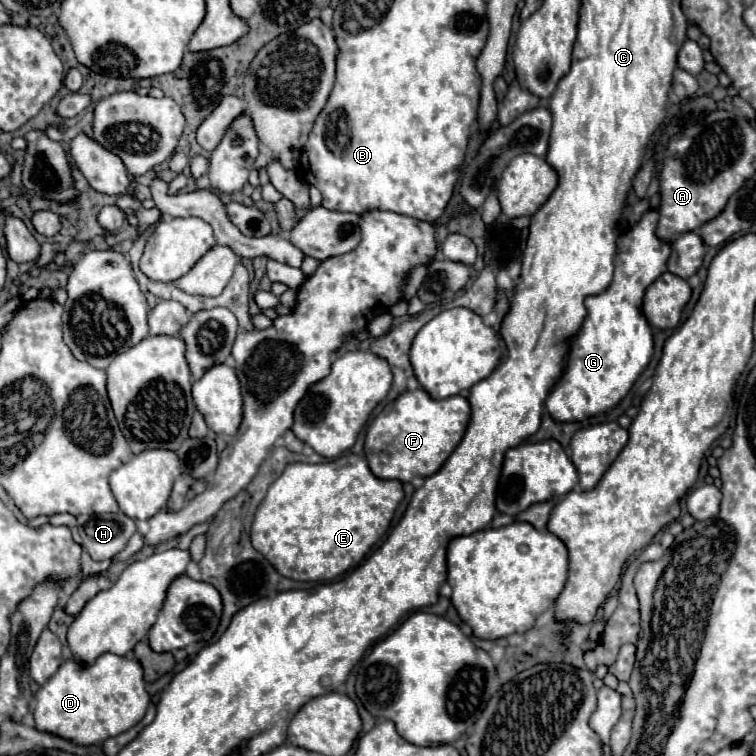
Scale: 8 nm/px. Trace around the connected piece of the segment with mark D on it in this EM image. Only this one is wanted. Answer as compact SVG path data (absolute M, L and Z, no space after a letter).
M110 652L98 656L94 664L84 664L72 656L66 658L58 672L40 686L36 694L32 706L36 728L84 746L104 742L110 736L130 730L144 718L150 702L142 672L138 660Z

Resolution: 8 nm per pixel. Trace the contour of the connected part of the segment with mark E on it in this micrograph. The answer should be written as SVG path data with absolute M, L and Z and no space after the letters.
M342 454L324 464L294 462L268 488L266 498L256 510L250 540L282 576L300 582L330 582L362 562L368 550L386 534L402 498L402 482L376 478L362 456Z

